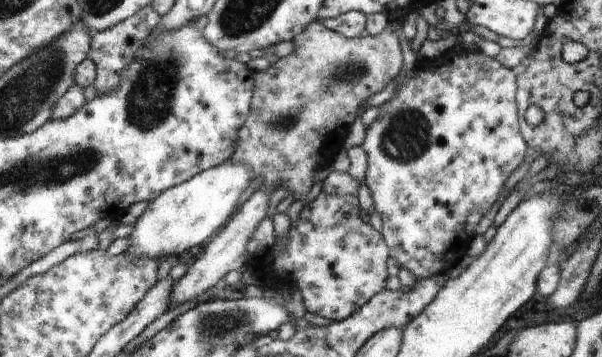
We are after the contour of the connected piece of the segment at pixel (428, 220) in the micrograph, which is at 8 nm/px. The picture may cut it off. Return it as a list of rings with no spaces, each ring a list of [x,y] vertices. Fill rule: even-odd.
[[[457,46],[443,53],[437,59],[420,62],[417,70],[406,75],[404,84],[396,90],[396,94],[379,107],[378,118],[365,130],[366,135],[361,147],[367,155],[367,170],[365,184],[370,189],[373,208],[382,218],[382,232],[384,242],[388,245],[389,256],[398,260],[400,268],[412,272],[418,279],[427,279],[434,275],[447,274],[452,267],[465,255],[469,241],[476,233],[476,226],[492,204],[500,198],[500,193],[507,178],[522,164],[524,156],[530,151],[520,134],[518,109],[516,102],[517,76],[512,69],[500,64],[494,57],[489,57],[481,50]]]

